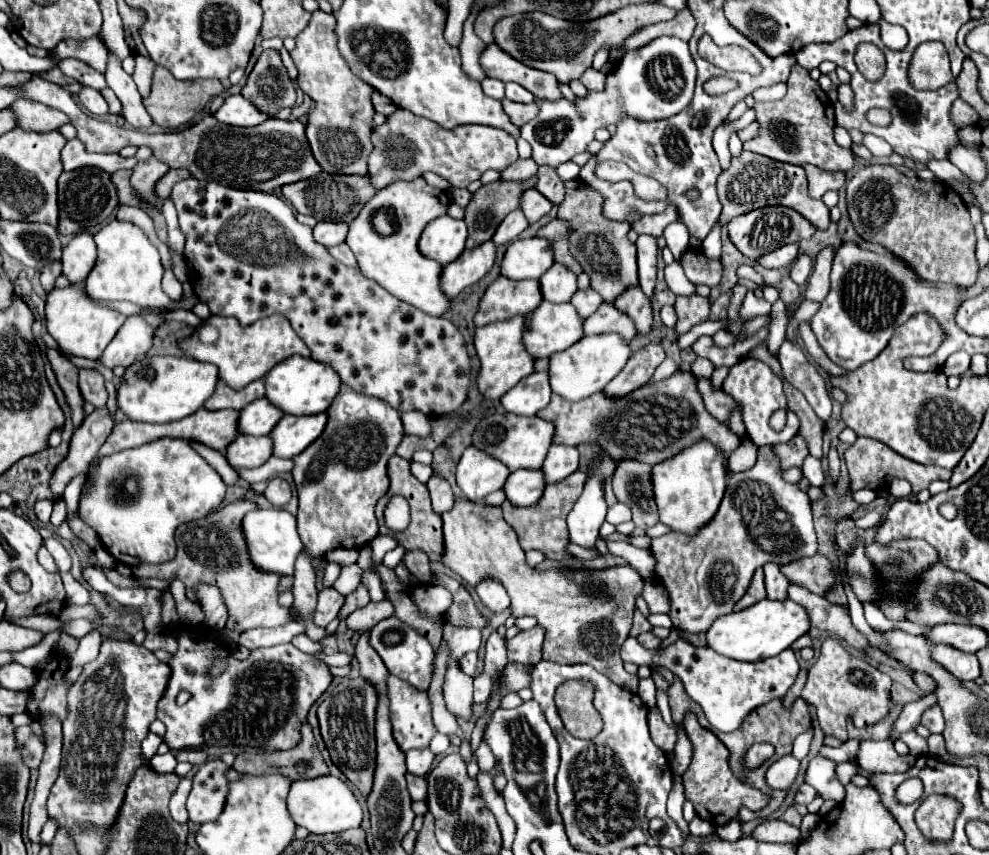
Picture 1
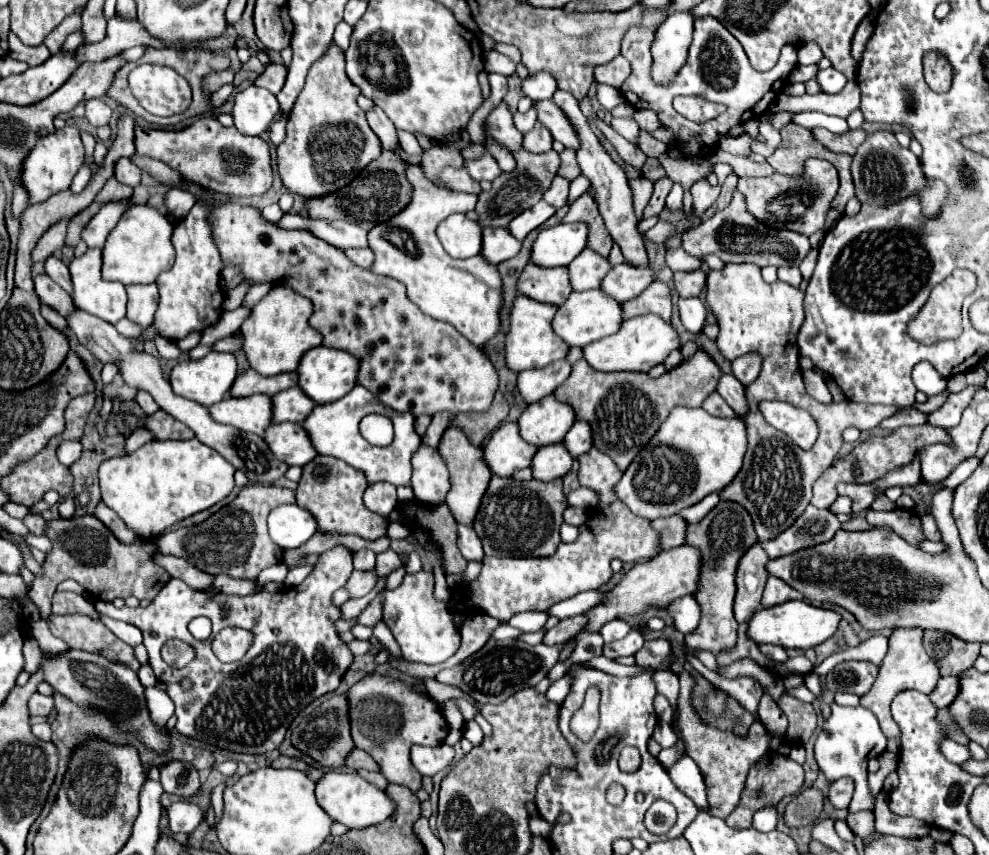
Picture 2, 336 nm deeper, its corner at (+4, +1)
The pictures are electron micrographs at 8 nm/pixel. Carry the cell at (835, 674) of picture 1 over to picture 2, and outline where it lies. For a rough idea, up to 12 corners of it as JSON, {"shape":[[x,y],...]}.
{"shape":[[842,662],[826,676],[834,692],[866,694],[878,676],[872,662]]}

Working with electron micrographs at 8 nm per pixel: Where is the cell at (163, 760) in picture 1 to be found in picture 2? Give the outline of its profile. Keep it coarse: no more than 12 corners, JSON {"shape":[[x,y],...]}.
{"shape":[[158,688],[146,690],[150,716],[164,724],[164,714],[174,712],[174,702]]}

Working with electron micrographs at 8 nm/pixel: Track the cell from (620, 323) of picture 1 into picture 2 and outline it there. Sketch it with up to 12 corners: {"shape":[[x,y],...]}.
{"shape":[[652,282],[624,302],[624,318],[658,314],[670,322],[672,298],[664,282]]}

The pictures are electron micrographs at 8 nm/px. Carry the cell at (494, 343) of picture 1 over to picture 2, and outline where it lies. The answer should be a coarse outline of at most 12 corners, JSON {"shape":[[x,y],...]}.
{"shape":[[520,296],[506,336],[514,372],[564,360],[554,334],[558,306]]}

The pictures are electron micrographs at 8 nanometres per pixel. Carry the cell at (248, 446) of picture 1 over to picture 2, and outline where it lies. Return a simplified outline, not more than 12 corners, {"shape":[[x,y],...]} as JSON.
{"shape":[[272,424],[264,438],[288,466],[318,456],[302,424]]}

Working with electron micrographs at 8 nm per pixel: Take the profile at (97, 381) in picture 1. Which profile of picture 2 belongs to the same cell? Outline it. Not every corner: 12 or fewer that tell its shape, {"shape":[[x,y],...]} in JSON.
{"shape":[[50,276],[34,278],[40,300],[62,316],[74,304]]}

